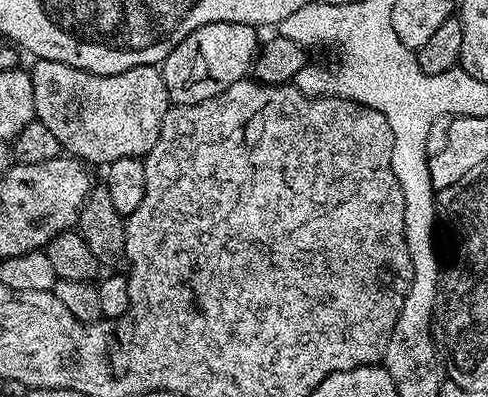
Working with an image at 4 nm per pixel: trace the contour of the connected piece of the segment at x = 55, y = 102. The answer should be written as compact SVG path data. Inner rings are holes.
M37 60L34 65L34 68L31 68L31 75L33 77L33 89L35 90L36 119L41 120L43 126L47 126L47 130L51 130L51 134L55 134L55 138L59 138L62 149L68 155L89 166L94 166L93 164L108 166L108 164L115 162L119 158L131 158L132 156L144 158L153 149L155 142L159 138L159 130L163 126L163 118L169 113L171 107L171 101L167 94L167 82L163 82L163 74L158 65L144 64L143 66L135 66L131 70L123 70L119 74L111 74L110 76L91 74L90 72L79 70L75 66L67 66L63 62L51 62L50 60Z

